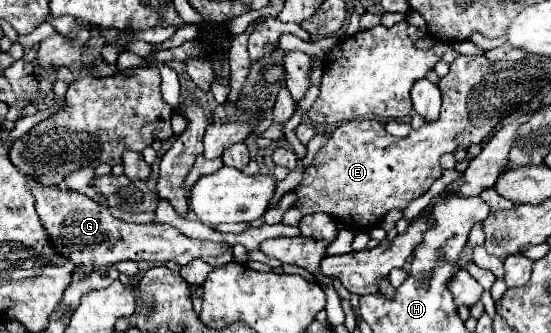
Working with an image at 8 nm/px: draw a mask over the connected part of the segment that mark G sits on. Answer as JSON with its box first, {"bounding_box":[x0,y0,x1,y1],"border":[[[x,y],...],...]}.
{"bounding_box":[27,177,233,267],"border":[[[27,177],[27,185],[35,197],[35,209],[39,211],[43,227],[49,231],[51,243],[55,245],[57,253],[65,255],[75,265],[113,265],[127,259],[155,261],[159,265],[175,261],[179,265],[187,265],[193,259],[203,259],[217,267],[233,261],[231,247],[227,243],[189,239],[175,227],[163,223],[127,223],[113,217],[107,207],[95,203],[87,195],[71,189],[61,189],[59,185],[43,185],[31,177]]]}

